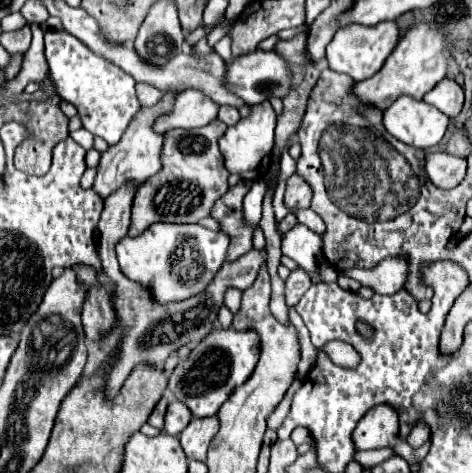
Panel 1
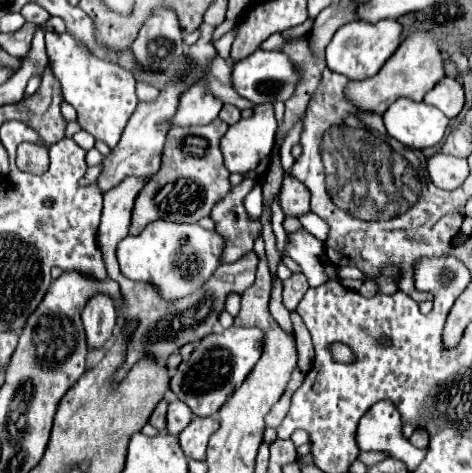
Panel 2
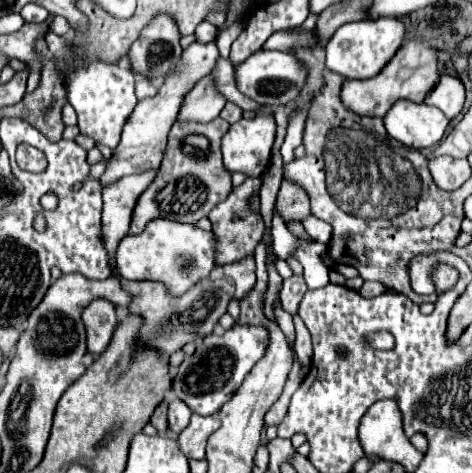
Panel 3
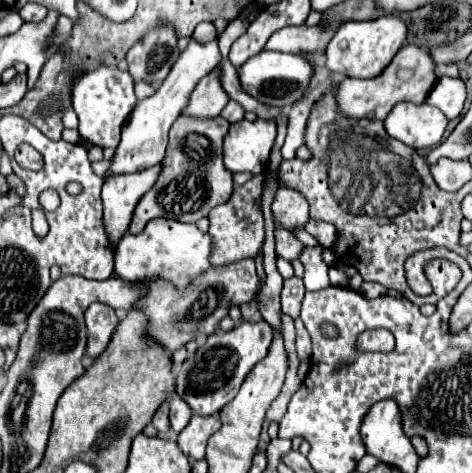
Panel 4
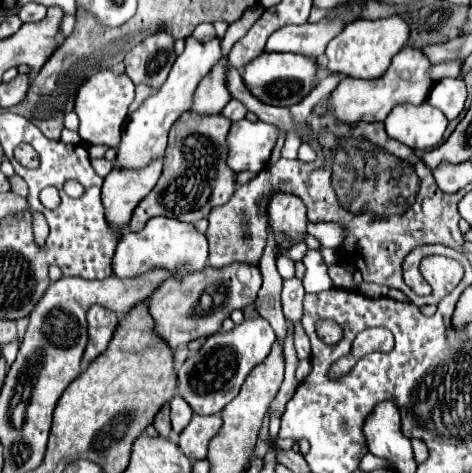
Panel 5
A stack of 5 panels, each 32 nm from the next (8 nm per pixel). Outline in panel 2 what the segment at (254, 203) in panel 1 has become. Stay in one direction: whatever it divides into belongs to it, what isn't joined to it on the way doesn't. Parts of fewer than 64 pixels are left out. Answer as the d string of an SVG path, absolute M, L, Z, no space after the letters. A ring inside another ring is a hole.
M260 184L246 196L244 204L246 204L246 210L252 218L260 218L260 214L262 214L262 188L260 188Z

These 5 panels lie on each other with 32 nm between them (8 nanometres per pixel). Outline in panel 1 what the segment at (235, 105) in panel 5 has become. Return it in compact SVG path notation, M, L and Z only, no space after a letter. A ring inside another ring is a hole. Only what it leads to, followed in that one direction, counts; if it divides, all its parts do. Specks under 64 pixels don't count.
M222 106L220 112L218 112L218 118L220 118L224 124L234 126L234 124L240 120L240 114L238 114L238 110L236 110L234 106Z

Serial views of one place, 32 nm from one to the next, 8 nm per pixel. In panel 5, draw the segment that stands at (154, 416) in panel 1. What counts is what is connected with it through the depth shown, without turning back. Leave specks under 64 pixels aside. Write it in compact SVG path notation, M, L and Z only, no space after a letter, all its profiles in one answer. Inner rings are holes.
M164 404L164 406L160 408L160 412L156 414L156 418L154 418L154 428L158 430L158 434L160 434L162 438L168 438L168 436L170 436L172 426L170 426L170 406L168 406L168 404Z

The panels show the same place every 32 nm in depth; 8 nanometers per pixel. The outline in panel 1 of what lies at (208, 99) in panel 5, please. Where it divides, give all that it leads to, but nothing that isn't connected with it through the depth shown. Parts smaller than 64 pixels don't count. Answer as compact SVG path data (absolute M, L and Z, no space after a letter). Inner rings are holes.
M188 88L176 96L172 114L156 120L154 130L162 134L172 128L204 126L204 124L210 124L218 116L218 110L220 110L220 106L216 106L216 102L208 100L208 96L204 96L200 90Z

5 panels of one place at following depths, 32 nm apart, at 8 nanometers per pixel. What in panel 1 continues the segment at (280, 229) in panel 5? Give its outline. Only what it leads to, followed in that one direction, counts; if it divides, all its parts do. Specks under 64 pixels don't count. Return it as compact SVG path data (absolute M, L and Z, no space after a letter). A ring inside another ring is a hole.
M296 174L290 176L286 180L286 192L284 192L284 206L288 208L288 212L310 208L310 200L312 200L312 190L308 188L308 184L300 180L300 176Z

